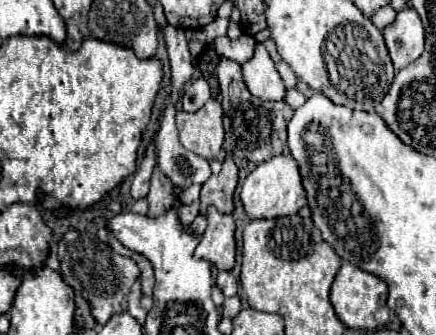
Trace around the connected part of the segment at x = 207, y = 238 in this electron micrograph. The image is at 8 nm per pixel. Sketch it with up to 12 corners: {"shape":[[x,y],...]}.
{"shape":[[207,208],[197,258],[217,270],[235,266],[235,222]]}

